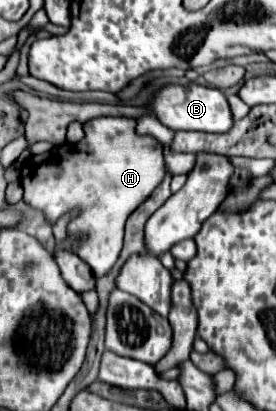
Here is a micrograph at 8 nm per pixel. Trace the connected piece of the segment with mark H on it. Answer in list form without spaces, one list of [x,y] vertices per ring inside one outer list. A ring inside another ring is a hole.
[[[96,117],[86,121],[84,125],[84,137],[78,143],[64,143],[54,146],[50,152],[53,155],[49,161],[42,161],[40,165],[31,168],[30,177],[22,177],[23,201],[36,211],[44,213],[44,219],[54,225],[62,215],[66,215],[72,209],[78,209],[78,215],[70,219],[68,223],[68,241],[72,251],[84,259],[94,277],[106,275],[110,267],[116,263],[118,253],[122,249],[122,237],[124,237],[124,223],[130,217],[130,213],[144,203],[154,189],[162,183],[166,167],[162,159],[162,143],[154,139],[152,135],[140,135],[136,133],[136,119],[130,117]]]

